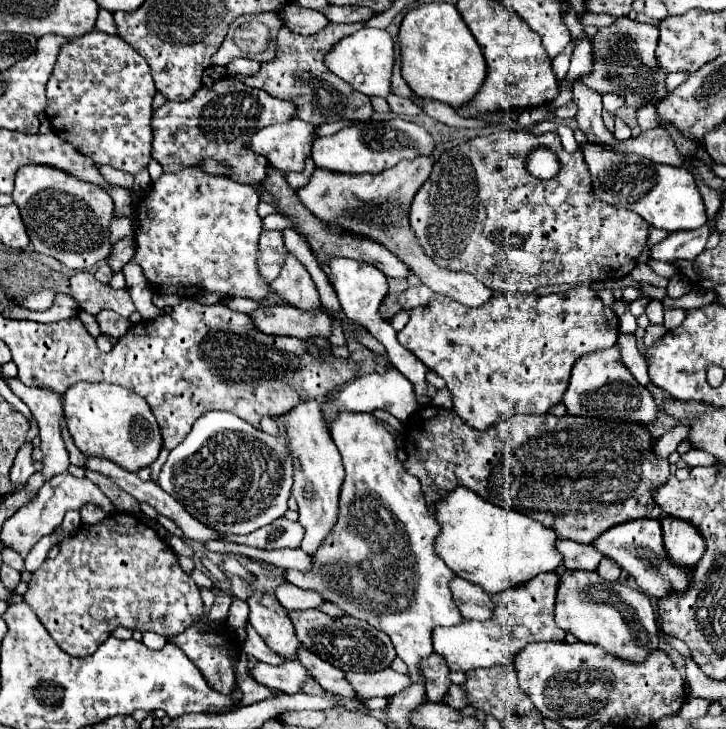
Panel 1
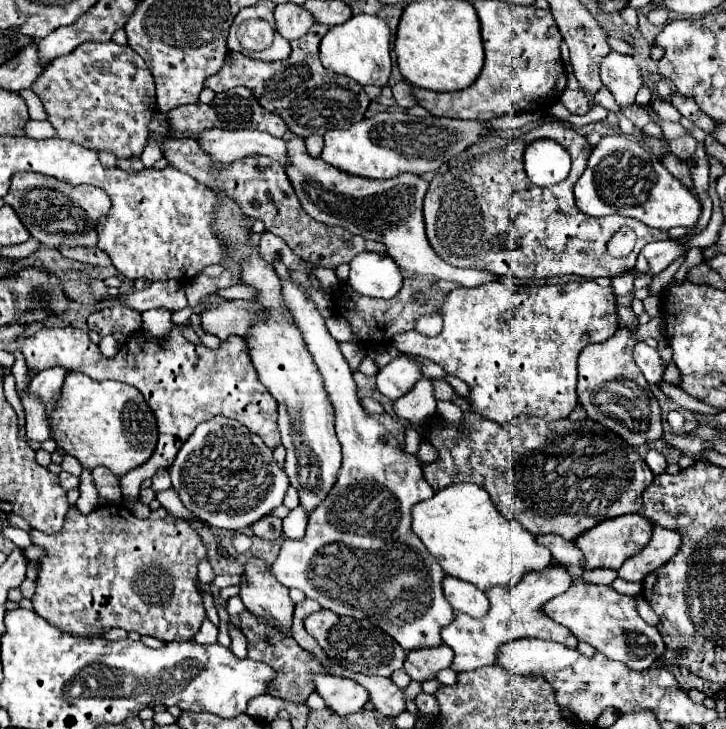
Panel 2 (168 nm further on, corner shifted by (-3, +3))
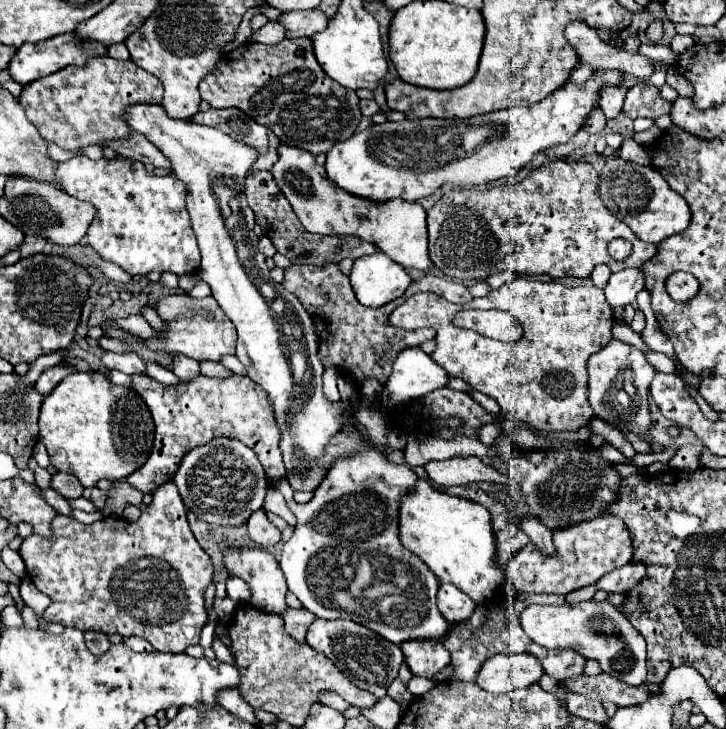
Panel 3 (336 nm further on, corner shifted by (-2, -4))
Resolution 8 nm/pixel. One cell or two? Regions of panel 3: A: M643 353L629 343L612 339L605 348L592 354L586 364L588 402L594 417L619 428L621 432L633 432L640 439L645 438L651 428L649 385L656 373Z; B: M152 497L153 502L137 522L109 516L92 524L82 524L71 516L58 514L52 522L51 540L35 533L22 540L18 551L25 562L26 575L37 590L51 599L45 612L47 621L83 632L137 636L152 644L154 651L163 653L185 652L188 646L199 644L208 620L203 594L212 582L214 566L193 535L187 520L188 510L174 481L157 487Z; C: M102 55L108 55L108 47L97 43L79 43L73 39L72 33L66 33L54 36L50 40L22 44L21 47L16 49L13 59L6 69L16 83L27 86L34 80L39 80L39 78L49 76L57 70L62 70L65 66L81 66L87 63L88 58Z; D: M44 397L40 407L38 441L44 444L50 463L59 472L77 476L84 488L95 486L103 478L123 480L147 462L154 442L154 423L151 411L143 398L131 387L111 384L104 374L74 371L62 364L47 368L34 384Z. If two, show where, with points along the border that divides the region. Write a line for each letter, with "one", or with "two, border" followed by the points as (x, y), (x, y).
A: one
B: one
C: one
D: two, border (74, 371), (69, 373), (44, 397)

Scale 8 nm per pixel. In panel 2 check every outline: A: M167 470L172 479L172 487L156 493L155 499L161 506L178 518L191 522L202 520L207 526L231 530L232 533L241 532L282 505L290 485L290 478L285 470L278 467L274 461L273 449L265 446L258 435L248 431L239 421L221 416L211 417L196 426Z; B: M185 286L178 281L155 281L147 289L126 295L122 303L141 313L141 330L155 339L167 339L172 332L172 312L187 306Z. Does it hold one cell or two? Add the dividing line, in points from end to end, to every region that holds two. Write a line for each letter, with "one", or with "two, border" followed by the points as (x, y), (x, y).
A: two, border (172, 487), (183, 505), (197, 519)
B: two, border (171, 312), (163, 308), (149, 308), (141, 313)

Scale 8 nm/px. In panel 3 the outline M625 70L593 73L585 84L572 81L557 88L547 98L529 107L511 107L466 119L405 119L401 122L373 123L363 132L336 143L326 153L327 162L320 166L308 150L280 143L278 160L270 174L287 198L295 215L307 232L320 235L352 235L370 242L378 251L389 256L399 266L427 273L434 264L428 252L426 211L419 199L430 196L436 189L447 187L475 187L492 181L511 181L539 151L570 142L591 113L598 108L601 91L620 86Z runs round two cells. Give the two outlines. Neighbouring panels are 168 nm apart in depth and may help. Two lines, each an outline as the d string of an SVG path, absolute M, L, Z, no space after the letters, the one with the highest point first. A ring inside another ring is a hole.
M625 70L600 71L593 73L585 84L572 81L557 88L547 98L529 107L511 107L505 110L489 112L466 119L405 119L401 122L373 123L363 132L356 132L351 138L336 143L326 153L327 162L324 171L332 182L344 191L355 196L386 202L401 198L409 202L430 196L436 189L447 187L475 187L492 181L511 181L524 166L528 167L531 159L539 151L570 142L591 113L598 108L601 91L607 87L620 86L625 78Z
M280 143L278 148L278 160L271 168L270 174L275 179L276 185L279 185L284 197L287 198L295 215L307 232L312 232L320 235L352 235L365 242L370 242L378 248L378 251L389 256L391 260L397 262L399 266L409 269L415 269L427 273L429 269L434 267L434 264L428 252L428 229L426 225L426 211L419 201L409 202L401 198L390 199L386 202L376 202L371 199L362 198L349 194L337 186L326 176L324 166L320 166L315 162L315 158L308 150L295 148Z

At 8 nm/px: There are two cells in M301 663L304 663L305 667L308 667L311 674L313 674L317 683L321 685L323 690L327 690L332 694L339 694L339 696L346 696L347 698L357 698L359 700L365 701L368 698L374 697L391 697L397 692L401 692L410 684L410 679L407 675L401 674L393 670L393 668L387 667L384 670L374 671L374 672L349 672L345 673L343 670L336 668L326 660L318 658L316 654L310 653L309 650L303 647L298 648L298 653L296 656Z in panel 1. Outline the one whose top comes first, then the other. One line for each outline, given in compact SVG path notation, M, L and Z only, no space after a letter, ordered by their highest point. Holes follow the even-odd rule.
M303 647L298 648L296 657L301 663L304 663L305 667L308 667L308 670L323 690L347 698L357 698L357 691L348 683L343 670L329 664L326 660L318 658L316 654L310 653L309 650Z
M387 667L374 672L345 673L348 683L357 691L357 699L365 701L374 697L391 697L410 684L407 675Z

